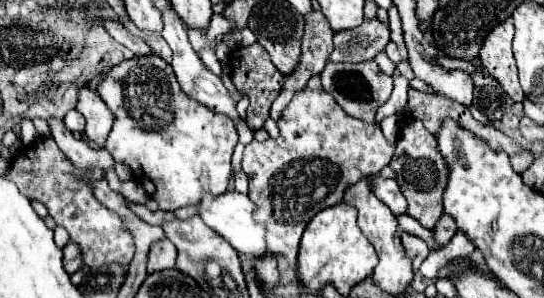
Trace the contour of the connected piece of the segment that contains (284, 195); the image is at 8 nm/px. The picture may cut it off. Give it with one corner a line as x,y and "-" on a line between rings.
312,76
308,84
296,92
292,102
284,108
280,120
278,120
280,136
268,138
264,142
252,140
246,144
244,156
242,156
242,170
248,176
248,198
254,202
254,216
258,224
264,224
266,228
266,240
268,240
268,252
284,256
290,266
296,270
296,256
302,232
306,224
316,216
316,212
342,202
342,194
348,188
348,184
358,182
362,176
378,174
384,166
390,164
396,144
388,142
380,130
378,124
368,124
364,120
356,120
348,116
336,100
320,88
320,76

